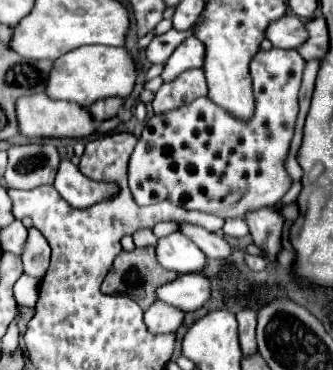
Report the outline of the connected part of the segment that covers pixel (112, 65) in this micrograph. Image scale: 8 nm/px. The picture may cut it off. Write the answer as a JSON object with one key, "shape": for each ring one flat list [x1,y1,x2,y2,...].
{"shape":[[83,46,55,60,53,70,51,70,51,80,45,92,53,100,69,100,69,102,77,102,89,108,99,98,109,98,109,96,127,98,133,92,135,80,137,80,137,66,125,48]]}

